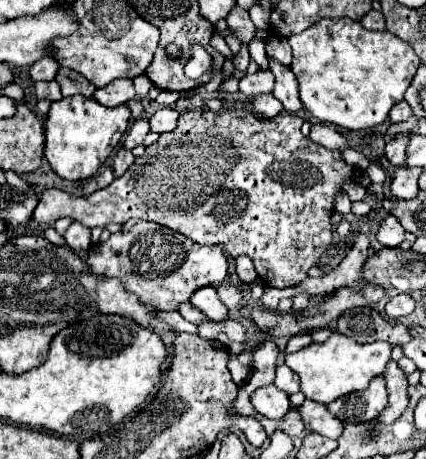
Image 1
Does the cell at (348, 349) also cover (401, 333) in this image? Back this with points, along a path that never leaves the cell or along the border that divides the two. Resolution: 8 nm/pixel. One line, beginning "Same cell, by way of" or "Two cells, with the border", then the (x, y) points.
Two cells, with the border (335, 331), (344, 336), (349, 336), (351, 339), (357, 340), (362, 344), (384, 341), (393, 345)

